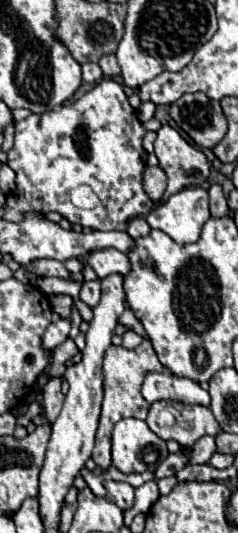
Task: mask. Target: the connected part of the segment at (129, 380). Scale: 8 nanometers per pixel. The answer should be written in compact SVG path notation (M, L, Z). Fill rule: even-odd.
M145 338L143 344L139 344L135 350L125 350L123 346L111 345L103 358L103 388L105 388L105 398L103 398L103 408L101 408L101 420L99 420L99 434L96 434L95 450L93 450L93 460L95 464L107 472L111 466L111 428L113 420L121 418L147 418L149 404L141 396L141 382L145 378L145 372L163 372L165 366L157 360L157 354L151 346L151 342Z

